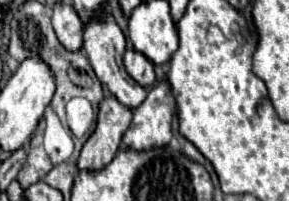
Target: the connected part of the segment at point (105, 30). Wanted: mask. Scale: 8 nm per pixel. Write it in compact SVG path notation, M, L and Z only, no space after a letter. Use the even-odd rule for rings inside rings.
M109 17L107 21L93 21L89 25L85 25L85 53L87 53L87 59L95 71L95 75L99 77L99 81L109 89L109 93L119 101L123 103L125 107L129 109L135 109L139 107L139 103L143 103L143 99L147 99L147 89L137 85L129 73L125 71L125 65L123 65L123 53L125 53L125 37L121 33L121 29L117 27L115 19Z

